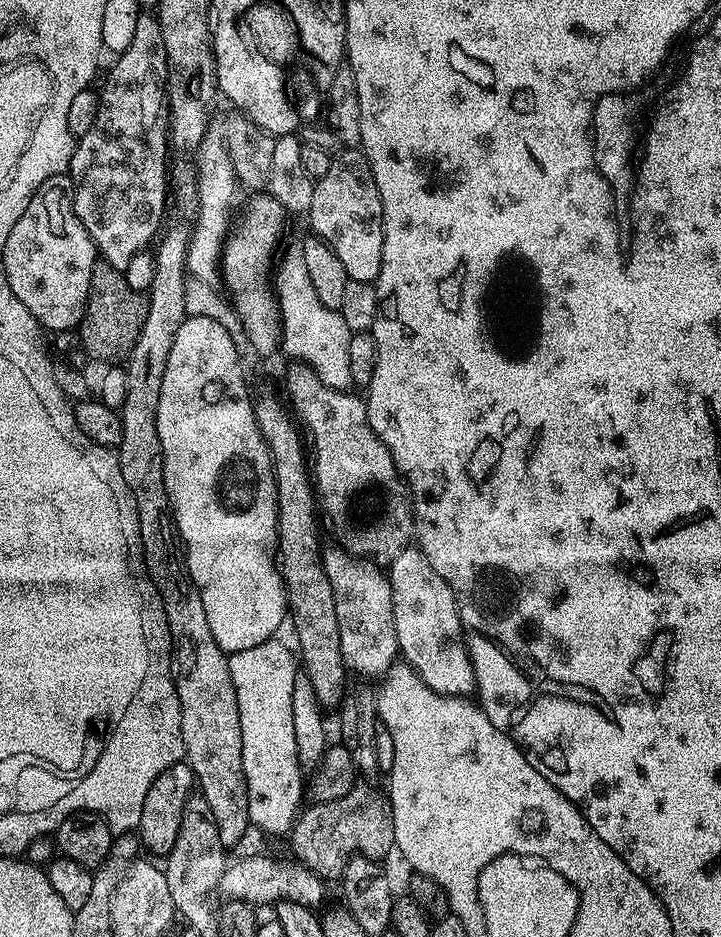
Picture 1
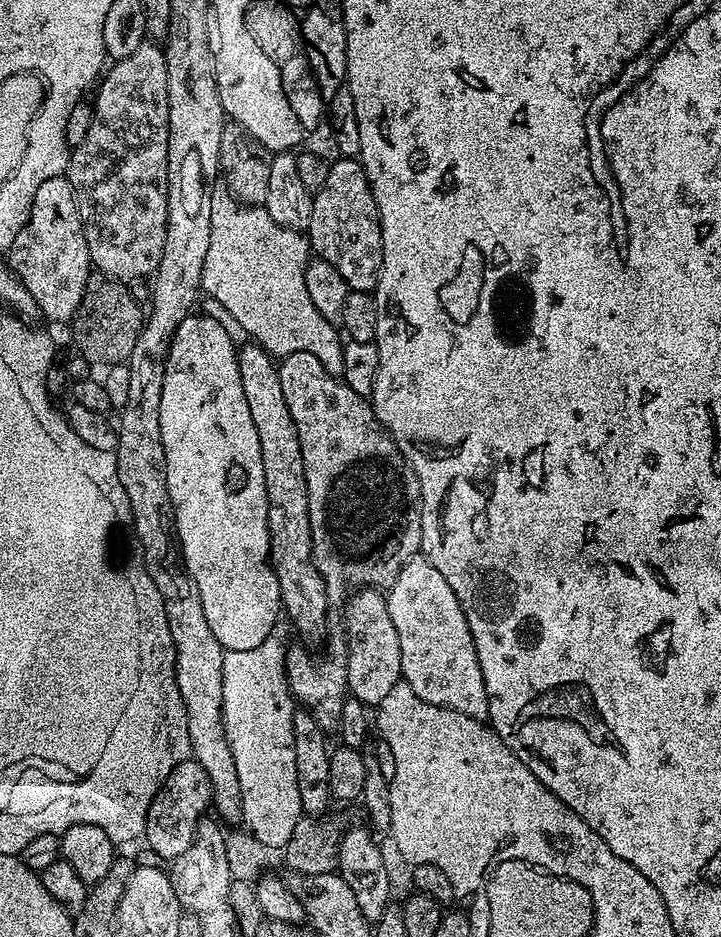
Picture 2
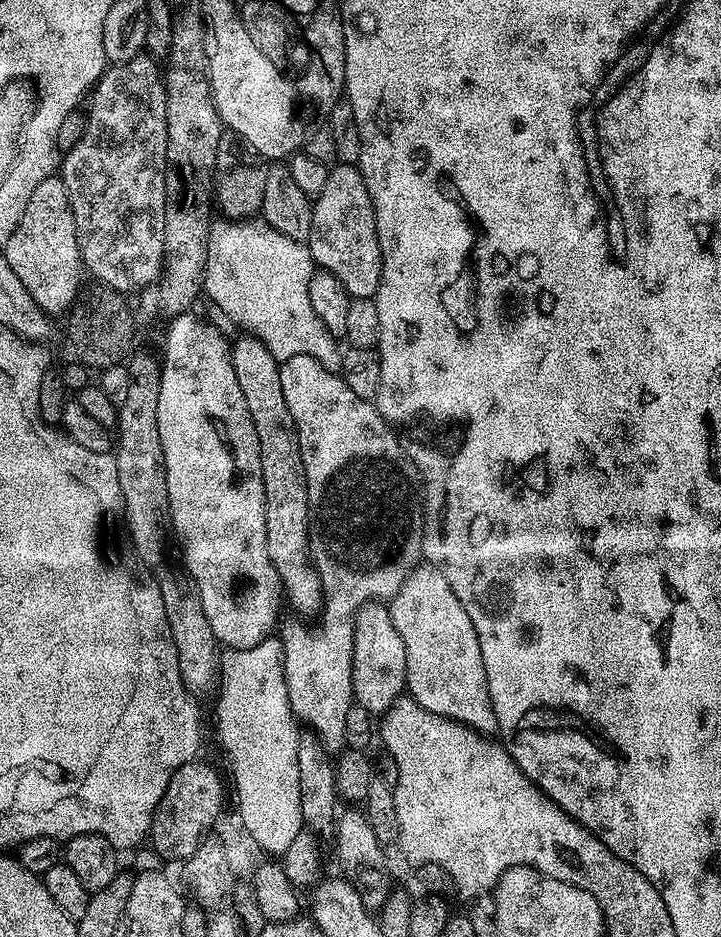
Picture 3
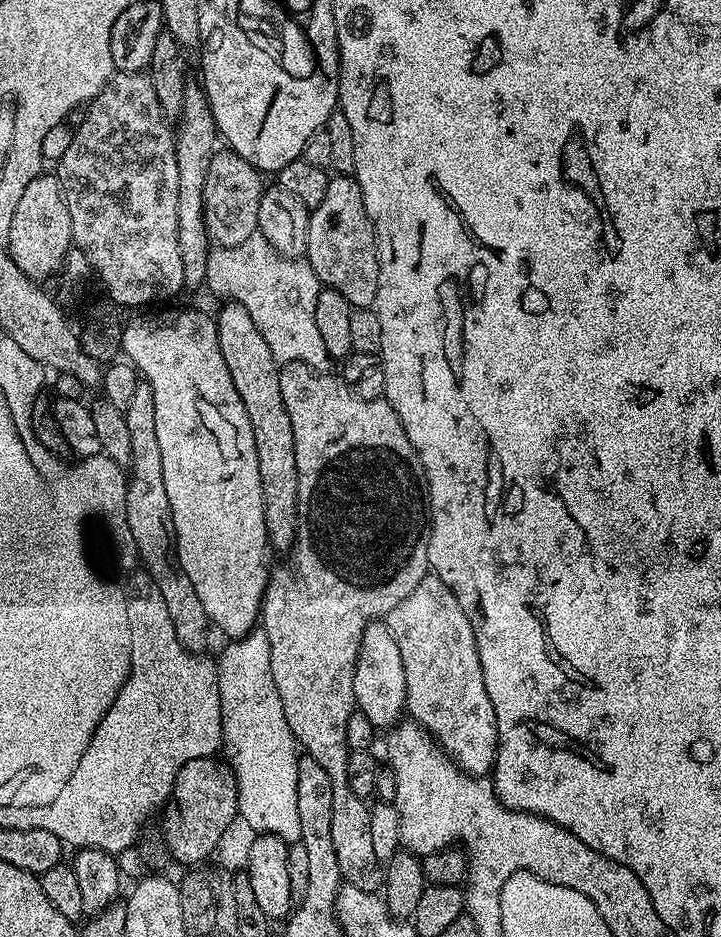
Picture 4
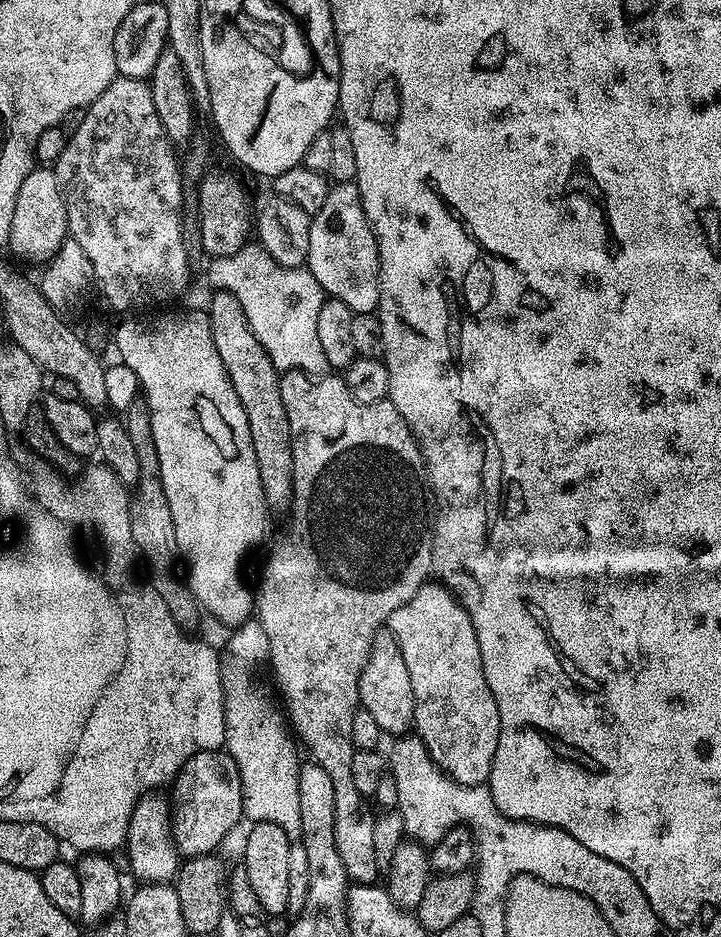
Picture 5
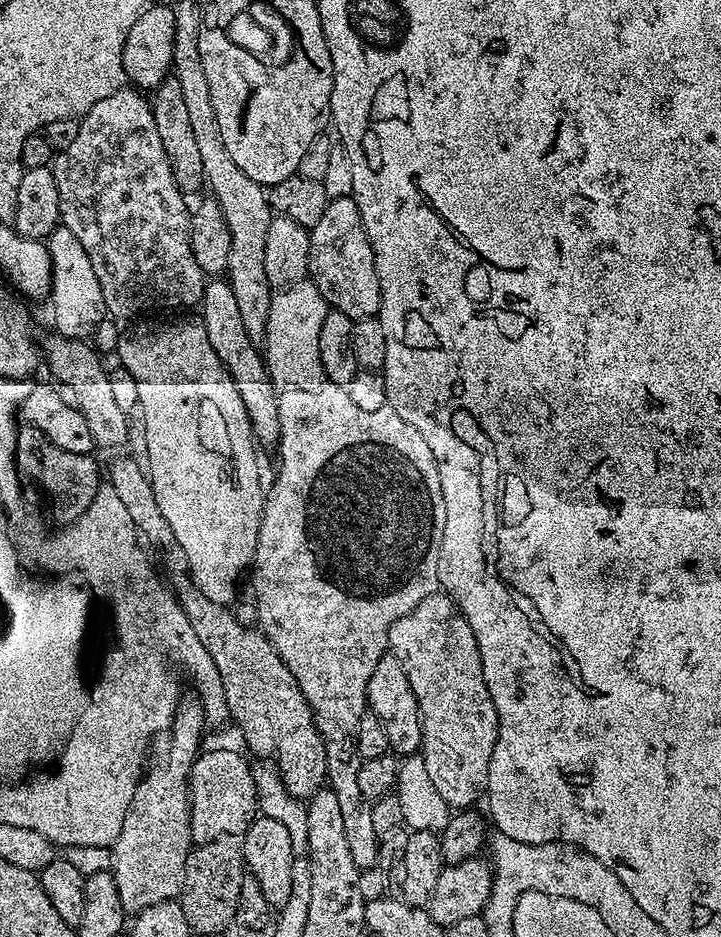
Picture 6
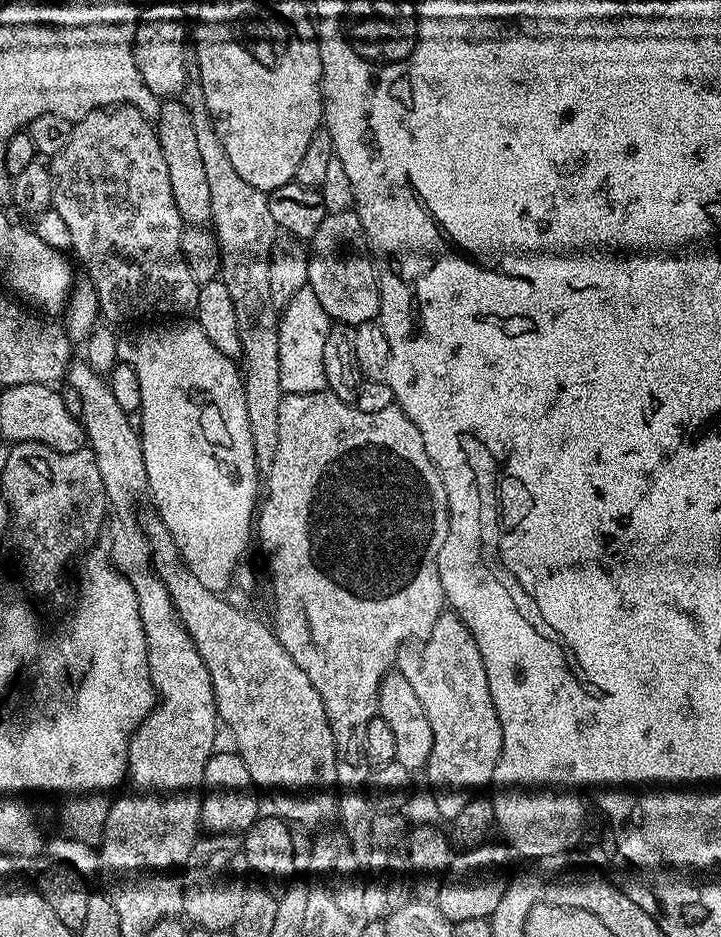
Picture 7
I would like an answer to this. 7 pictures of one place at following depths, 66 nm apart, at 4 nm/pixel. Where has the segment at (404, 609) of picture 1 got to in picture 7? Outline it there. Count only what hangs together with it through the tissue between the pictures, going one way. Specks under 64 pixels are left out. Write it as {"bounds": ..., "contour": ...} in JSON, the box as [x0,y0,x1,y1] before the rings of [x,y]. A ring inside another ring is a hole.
{"bounds":[398,610,502,822],"contour":[[[451,610],[441,612],[421,644],[424,645],[413,652],[401,651],[398,671],[418,693],[422,710],[426,710],[426,718],[430,718],[430,730],[434,730],[434,746],[430,750],[426,773],[428,772],[429,782],[433,784],[431,787],[435,789],[436,811],[441,817],[445,816],[445,821],[450,822],[458,814],[458,810],[466,806],[470,794],[483,789],[480,788],[483,784],[484,787],[491,785],[494,766],[502,750],[502,726],[490,698],[490,682],[486,682],[486,666],[482,662],[482,654],[478,654],[478,646],[459,616]]]}

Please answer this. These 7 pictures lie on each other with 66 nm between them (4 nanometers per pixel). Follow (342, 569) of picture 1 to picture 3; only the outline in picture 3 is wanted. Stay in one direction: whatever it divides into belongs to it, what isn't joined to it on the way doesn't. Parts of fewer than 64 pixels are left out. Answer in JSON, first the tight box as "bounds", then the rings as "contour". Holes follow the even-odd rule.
{"bounds":[352,602,407,714],"contour":[[[380,602],[364,605],[356,615],[354,626],[352,694],[355,703],[369,714],[389,712],[394,702],[405,695],[407,682],[406,646],[402,646],[402,638],[394,630],[391,611]]]}

